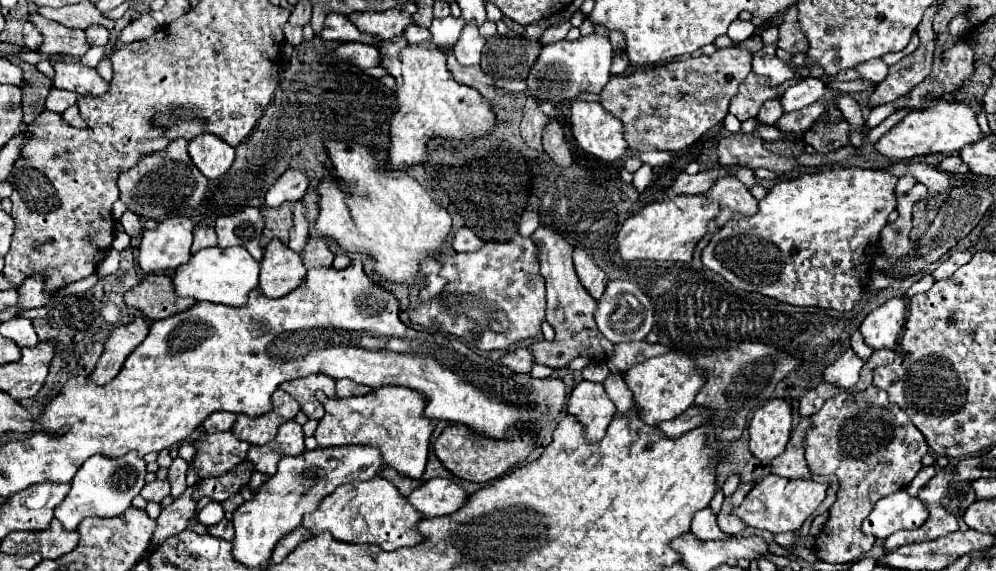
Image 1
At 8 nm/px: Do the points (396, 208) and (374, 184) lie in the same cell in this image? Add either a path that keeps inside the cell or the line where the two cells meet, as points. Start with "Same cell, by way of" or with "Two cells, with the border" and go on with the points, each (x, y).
Same cell, by way of (384, 196)

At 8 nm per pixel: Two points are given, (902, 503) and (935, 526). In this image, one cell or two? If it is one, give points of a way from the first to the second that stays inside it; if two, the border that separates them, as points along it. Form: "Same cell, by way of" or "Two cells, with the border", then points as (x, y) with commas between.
Two cells, with the border (885, 540), (890, 535), (901, 530), (919, 529), (926, 522), (929, 511), (926, 502), (923, 502), (918, 496)

